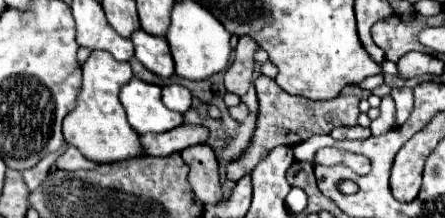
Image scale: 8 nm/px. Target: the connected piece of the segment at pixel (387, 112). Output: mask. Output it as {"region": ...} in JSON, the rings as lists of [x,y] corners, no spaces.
{"region":[[[390,95],[382,97],[382,103],[380,103],[380,117],[372,121],[370,125],[370,131],[372,135],[384,135],[388,133],[390,129],[396,127],[396,117],[394,117],[394,101]]]}

